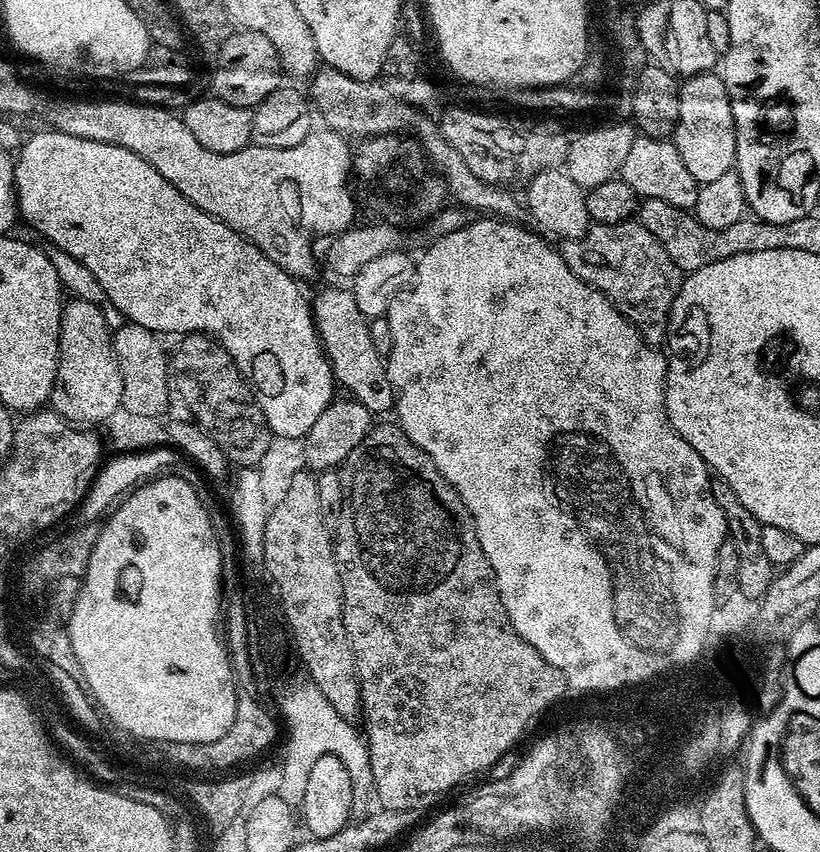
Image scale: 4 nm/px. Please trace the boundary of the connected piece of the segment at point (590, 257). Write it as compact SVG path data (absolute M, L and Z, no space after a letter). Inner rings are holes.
M630 219L620 224L592 224L582 238L563 241L558 251L566 266L582 282L607 296L649 344L659 345L667 337L668 315L680 289L682 273L657 238L639 222Z

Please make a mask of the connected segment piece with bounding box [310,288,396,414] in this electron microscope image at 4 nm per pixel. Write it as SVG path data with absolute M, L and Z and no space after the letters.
M328 288L320 292L311 301L312 320L316 324L316 333L320 335L320 345L328 357L332 374L337 385L345 388L351 399L357 400L366 410L373 414L393 411L396 402L396 389L388 377L388 365L385 357L374 350L370 342L369 317L364 316L358 308L351 291L340 288Z

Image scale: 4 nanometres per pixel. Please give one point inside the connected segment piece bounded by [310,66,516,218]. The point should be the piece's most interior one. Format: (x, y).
(362, 105)

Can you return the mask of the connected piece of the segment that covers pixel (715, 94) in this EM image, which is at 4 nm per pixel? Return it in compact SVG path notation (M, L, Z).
M715 71L701 72L698 76L687 77L679 85L678 91L680 94L678 122L676 131L672 133L670 139L676 145L678 154L686 165L686 170L690 170L690 174L694 174L697 184L714 182L718 178L722 178L722 174L733 171L736 162L736 123L723 75L717 74Z

